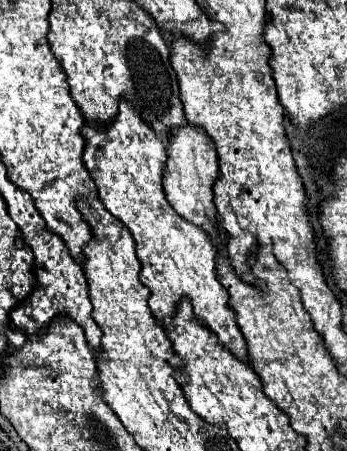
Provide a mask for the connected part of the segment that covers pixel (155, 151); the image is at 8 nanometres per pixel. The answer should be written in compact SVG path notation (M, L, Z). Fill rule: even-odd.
M120 101L118 115L108 127L98 127L84 121L80 129L86 139L84 167L94 183L98 183L98 195L104 207L120 219L136 241L136 255L142 263L140 281L150 289L150 309L158 323L168 323L174 315L174 307L182 297L188 297L194 315L226 345L240 361L248 365L246 341L236 325L232 309L228 307L228 291L222 289L216 279L216 249L206 231L180 217L166 201L162 189L166 143L152 131L152 127L140 117L140 111Z

